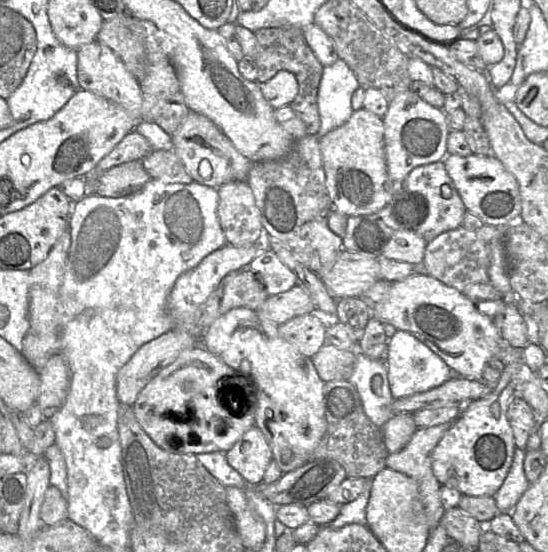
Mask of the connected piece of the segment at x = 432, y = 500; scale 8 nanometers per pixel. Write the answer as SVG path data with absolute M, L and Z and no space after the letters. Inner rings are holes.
M452 422L433 427L418 428L409 443L401 451L389 454L386 459L386 467L405 474L417 483L419 499L425 511L430 532L440 524L441 518L446 511L439 498L441 485L432 472L431 456L434 448L437 446L451 424Z

